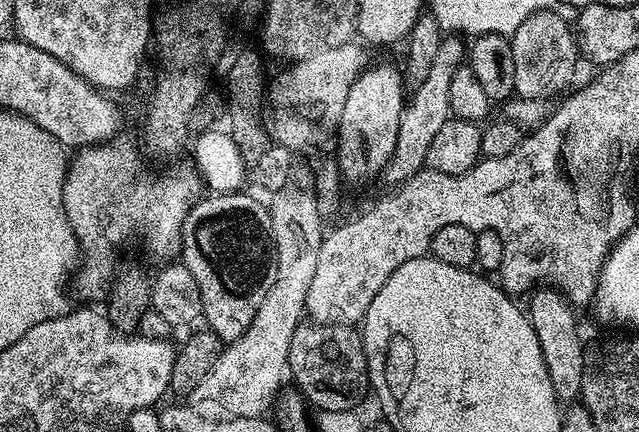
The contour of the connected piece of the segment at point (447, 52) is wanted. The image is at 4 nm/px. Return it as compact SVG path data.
M456 34L441 39L438 54L434 58L434 66L426 82L413 89L407 97L404 113L398 122L398 142L394 142L394 154L382 173L383 179L388 179L392 186L403 184L425 167L426 153L430 151L430 142L434 142L434 134L438 134L438 130L442 130L442 126L446 126L446 122L452 116L450 78L454 78L454 70L461 67L466 60L466 44L460 40L463 39Z

